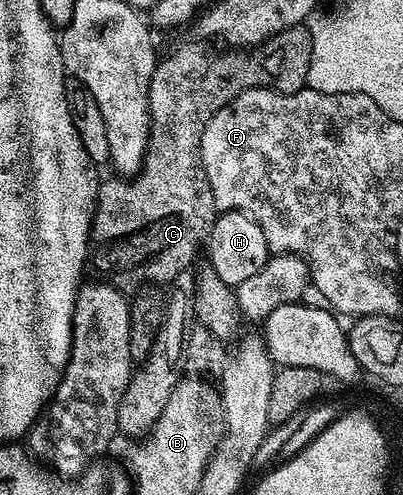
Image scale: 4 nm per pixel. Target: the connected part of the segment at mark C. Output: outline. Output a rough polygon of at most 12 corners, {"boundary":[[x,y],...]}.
{"boundary":[[312,37],[186,43],[154,64],[150,140],[103,178],[88,259],[173,284],[216,218],[200,141],[241,91],[306,87]]}

